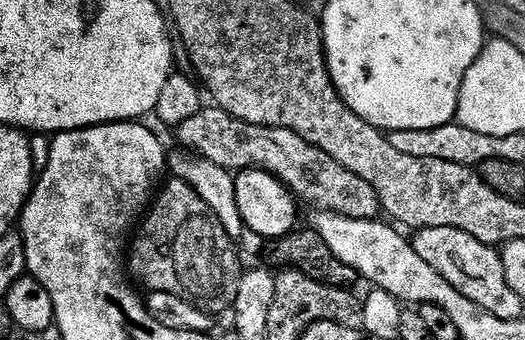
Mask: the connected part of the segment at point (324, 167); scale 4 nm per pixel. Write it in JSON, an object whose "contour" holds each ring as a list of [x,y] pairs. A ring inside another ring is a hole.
{"contour":[[[205,108],[198,112],[198,116],[190,116],[190,120],[183,122],[178,128],[178,134],[180,134],[182,141],[188,142],[189,147],[187,146],[187,149],[189,151],[195,152],[207,159],[208,162],[233,172],[247,170],[253,166],[265,168],[269,173],[283,179],[293,191],[298,194],[299,192],[305,194],[312,202],[321,202],[322,205],[320,206],[327,211],[342,214],[346,217],[373,219],[381,213],[380,193],[369,182],[364,180],[362,176],[347,170],[342,164],[338,164],[338,160],[334,160],[326,152],[322,152],[322,148],[310,144],[305,138],[298,136],[298,132],[293,130],[287,130],[281,126],[255,126],[234,118],[230,112],[225,110]]]}

